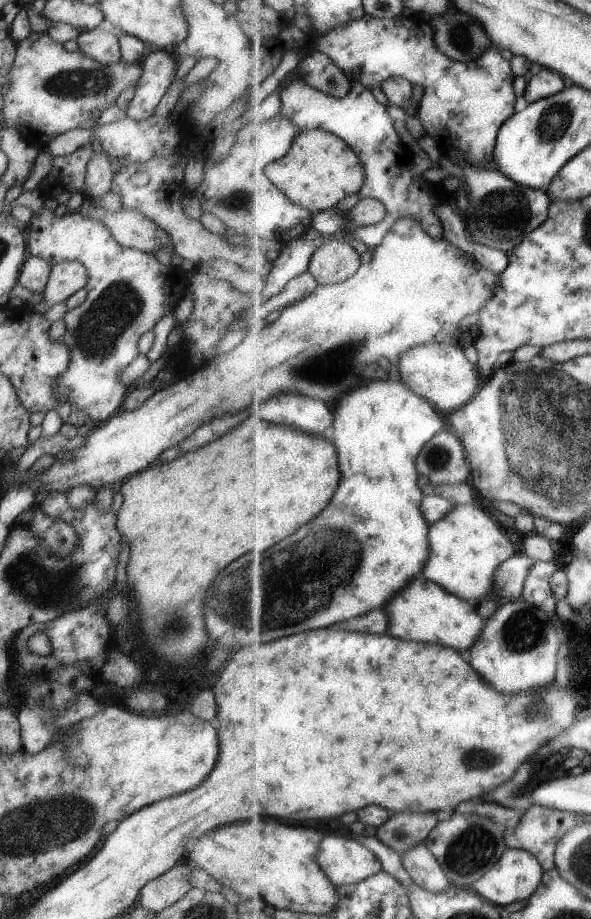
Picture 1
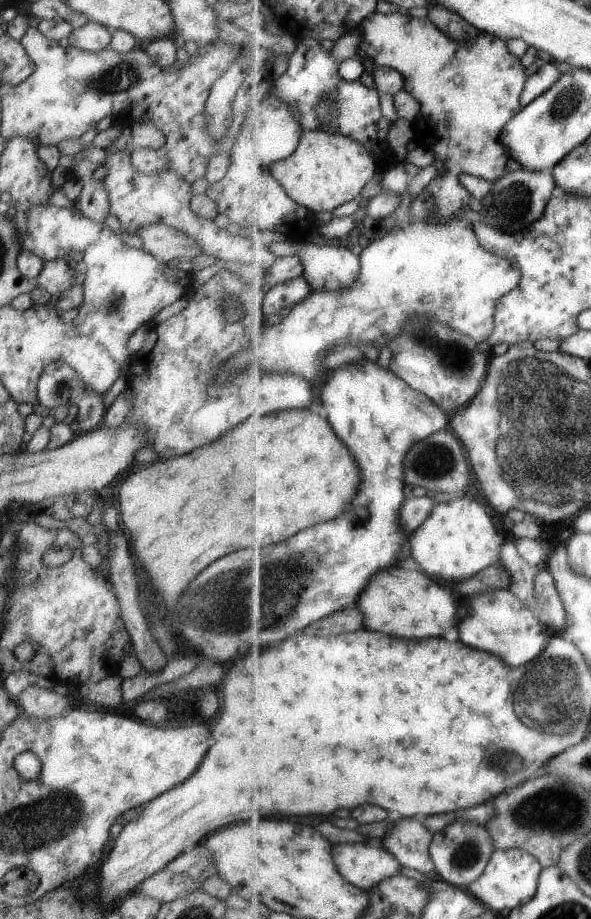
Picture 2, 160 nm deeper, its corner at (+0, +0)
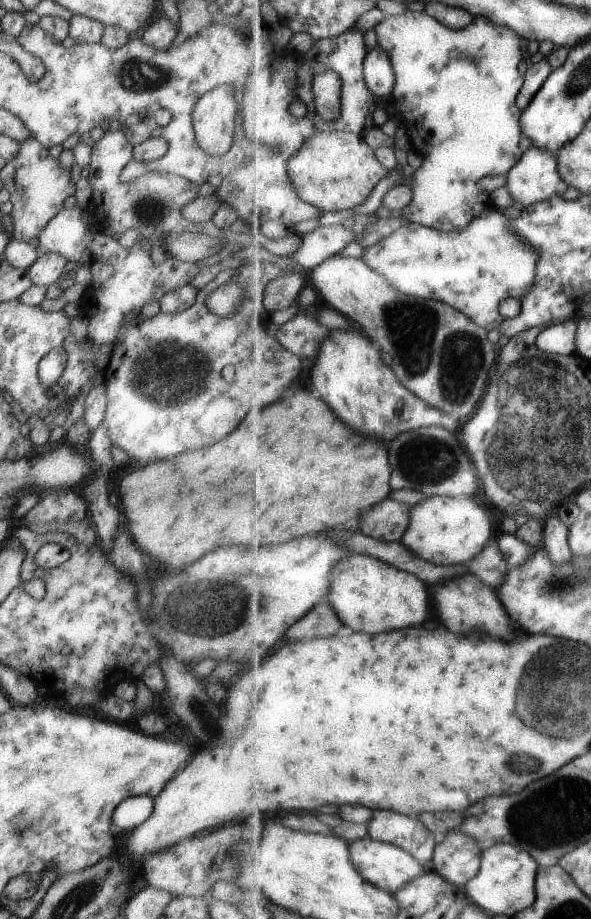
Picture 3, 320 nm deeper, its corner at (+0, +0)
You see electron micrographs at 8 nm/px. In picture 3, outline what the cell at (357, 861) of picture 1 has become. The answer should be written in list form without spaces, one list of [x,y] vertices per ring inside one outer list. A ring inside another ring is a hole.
[[[371,837],[350,842],[352,861],[355,866],[359,866],[360,873],[375,886],[383,890],[396,893],[402,886],[409,885],[411,881],[422,876],[427,872],[429,865],[423,864],[414,854],[411,854],[403,847],[393,843],[376,841]]]

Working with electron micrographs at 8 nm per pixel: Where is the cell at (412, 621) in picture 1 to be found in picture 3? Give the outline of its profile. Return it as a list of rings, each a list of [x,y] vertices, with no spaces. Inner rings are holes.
[[[351,553],[342,558],[333,569],[332,585],[328,594],[329,602],[334,605],[341,620],[349,624],[353,630],[365,630],[365,632],[385,632],[385,630],[399,630],[409,628],[415,624],[423,624],[431,614],[432,596],[429,596],[429,586],[414,574],[398,567],[391,566],[383,559],[378,559],[365,553]]]

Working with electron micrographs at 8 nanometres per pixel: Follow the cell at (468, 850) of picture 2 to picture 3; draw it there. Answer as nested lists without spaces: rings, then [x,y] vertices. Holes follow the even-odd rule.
[[[451,832],[438,843],[430,867],[457,886],[465,887],[481,868],[482,852],[472,836]]]

